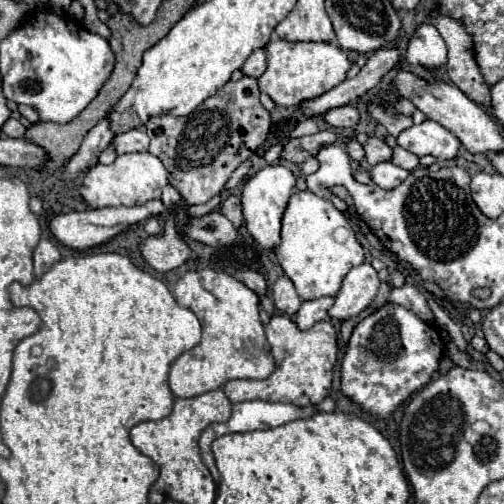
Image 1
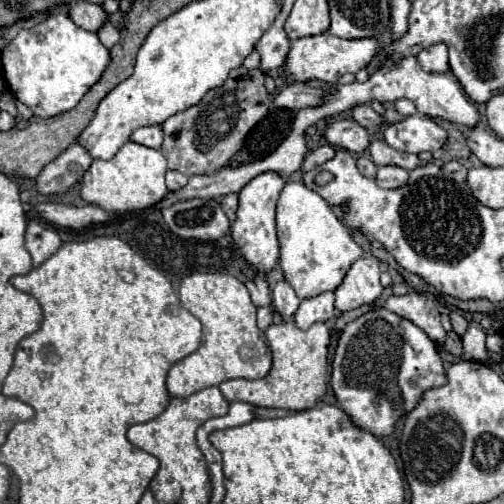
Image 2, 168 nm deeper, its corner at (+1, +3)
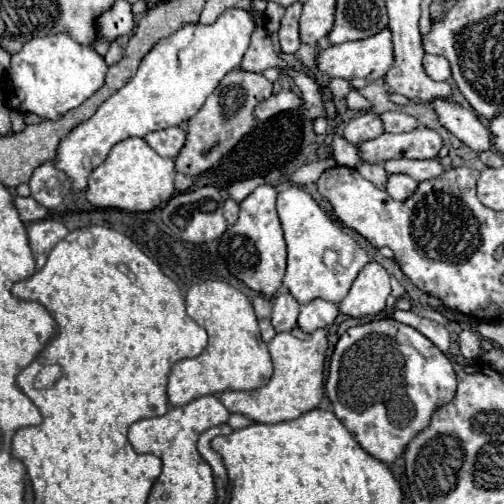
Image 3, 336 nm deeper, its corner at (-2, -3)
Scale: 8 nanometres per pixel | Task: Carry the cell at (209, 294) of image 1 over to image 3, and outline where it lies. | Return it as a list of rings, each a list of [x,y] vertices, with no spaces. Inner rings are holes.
[[[202,281],[186,293],[186,313],[206,329],[208,347],[192,359],[178,361],[168,379],[168,401],[172,407],[190,403],[204,395],[218,395],[222,391],[258,389],[272,377],[272,359],[268,347],[260,337],[258,317],[254,315],[250,299],[226,281]]]

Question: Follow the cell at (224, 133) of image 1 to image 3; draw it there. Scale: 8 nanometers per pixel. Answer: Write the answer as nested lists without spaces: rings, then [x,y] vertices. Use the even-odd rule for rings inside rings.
[[[244,69],[230,71],[220,85],[214,89],[214,93],[206,99],[202,109],[188,119],[186,123],[186,143],[178,157],[174,159],[174,169],[178,173],[198,177],[218,165],[218,161],[244,137],[256,127],[256,115],[254,109],[258,103],[268,99],[272,95],[272,83],[260,75],[250,73]]]

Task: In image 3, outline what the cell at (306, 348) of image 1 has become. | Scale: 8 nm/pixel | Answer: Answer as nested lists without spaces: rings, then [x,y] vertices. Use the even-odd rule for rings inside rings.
[[[318,329],[310,339],[298,339],[292,333],[278,333],[270,343],[268,351],[274,361],[272,379],[254,391],[226,391],[220,401],[230,413],[240,413],[256,423],[280,423],[292,421],[300,415],[316,409],[324,397],[324,361],[326,361],[328,339],[326,331]]]

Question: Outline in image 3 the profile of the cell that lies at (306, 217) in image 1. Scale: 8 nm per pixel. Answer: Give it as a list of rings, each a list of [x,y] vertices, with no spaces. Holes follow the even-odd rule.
[[[298,185],[280,191],[276,207],[288,245],[288,269],[284,275],[284,285],[300,305],[318,297],[340,303],[360,269],[370,261],[366,251],[336,223],[332,223],[314,197]]]

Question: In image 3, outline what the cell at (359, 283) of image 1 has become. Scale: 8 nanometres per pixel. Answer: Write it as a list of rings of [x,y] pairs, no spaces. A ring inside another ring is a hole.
[[[370,261],[352,283],[348,295],[338,303],[340,311],[348,317],[378,315],[386,307],[386,297],[390,295],[390,277],[386,269]]]

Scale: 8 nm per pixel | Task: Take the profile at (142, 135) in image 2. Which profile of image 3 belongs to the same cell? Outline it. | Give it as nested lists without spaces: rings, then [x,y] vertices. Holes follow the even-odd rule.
[[[168,127],[160,131],[152,131],[144,137],[144,141],[162,157],[174,159],[178,151],[184,147],[184,129],[182,127]]]

